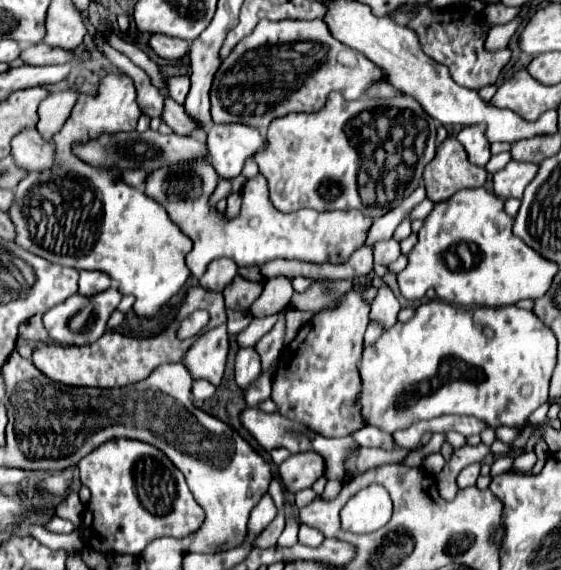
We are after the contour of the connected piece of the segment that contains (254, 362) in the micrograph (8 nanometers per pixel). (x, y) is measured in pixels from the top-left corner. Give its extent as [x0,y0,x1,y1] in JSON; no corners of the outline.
[235,347,261,391]

